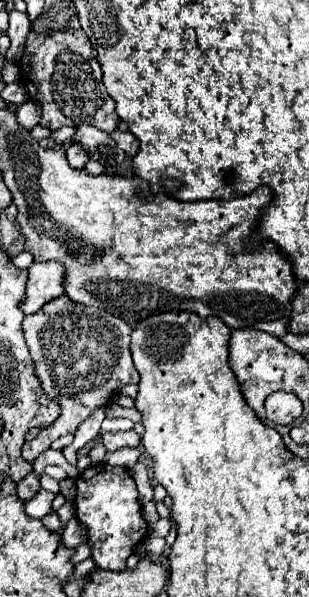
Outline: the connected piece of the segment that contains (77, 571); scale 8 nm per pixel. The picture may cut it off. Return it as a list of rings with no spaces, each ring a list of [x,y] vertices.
[[[86,559],[86,561],[82,561],[82,563],[78,563],[78,565],[74,567],[74,573],[72,573],[72,579],[82,579],[84,575],[92,573],[92,569],[96,569],[94,561],[92,561],[92,559]]]

